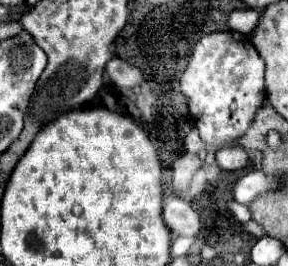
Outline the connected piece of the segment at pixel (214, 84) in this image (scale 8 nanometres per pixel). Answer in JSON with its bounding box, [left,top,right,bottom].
[181,31,267,145]

